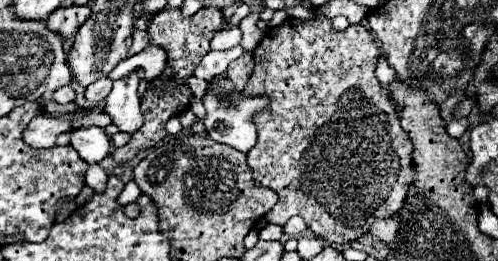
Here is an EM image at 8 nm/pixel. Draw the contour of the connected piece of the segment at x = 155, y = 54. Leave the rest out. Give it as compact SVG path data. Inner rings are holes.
M149 45L149 47L145 47L140 53L119 63L119 65L109 73L108 77L112 81L115 81L129 74L137 67L141 67L141 69L145 71L145 79L151 81L151 79L155 79L155 77L161 75L165 63L167 63L165 51L163 51L161 47Z

